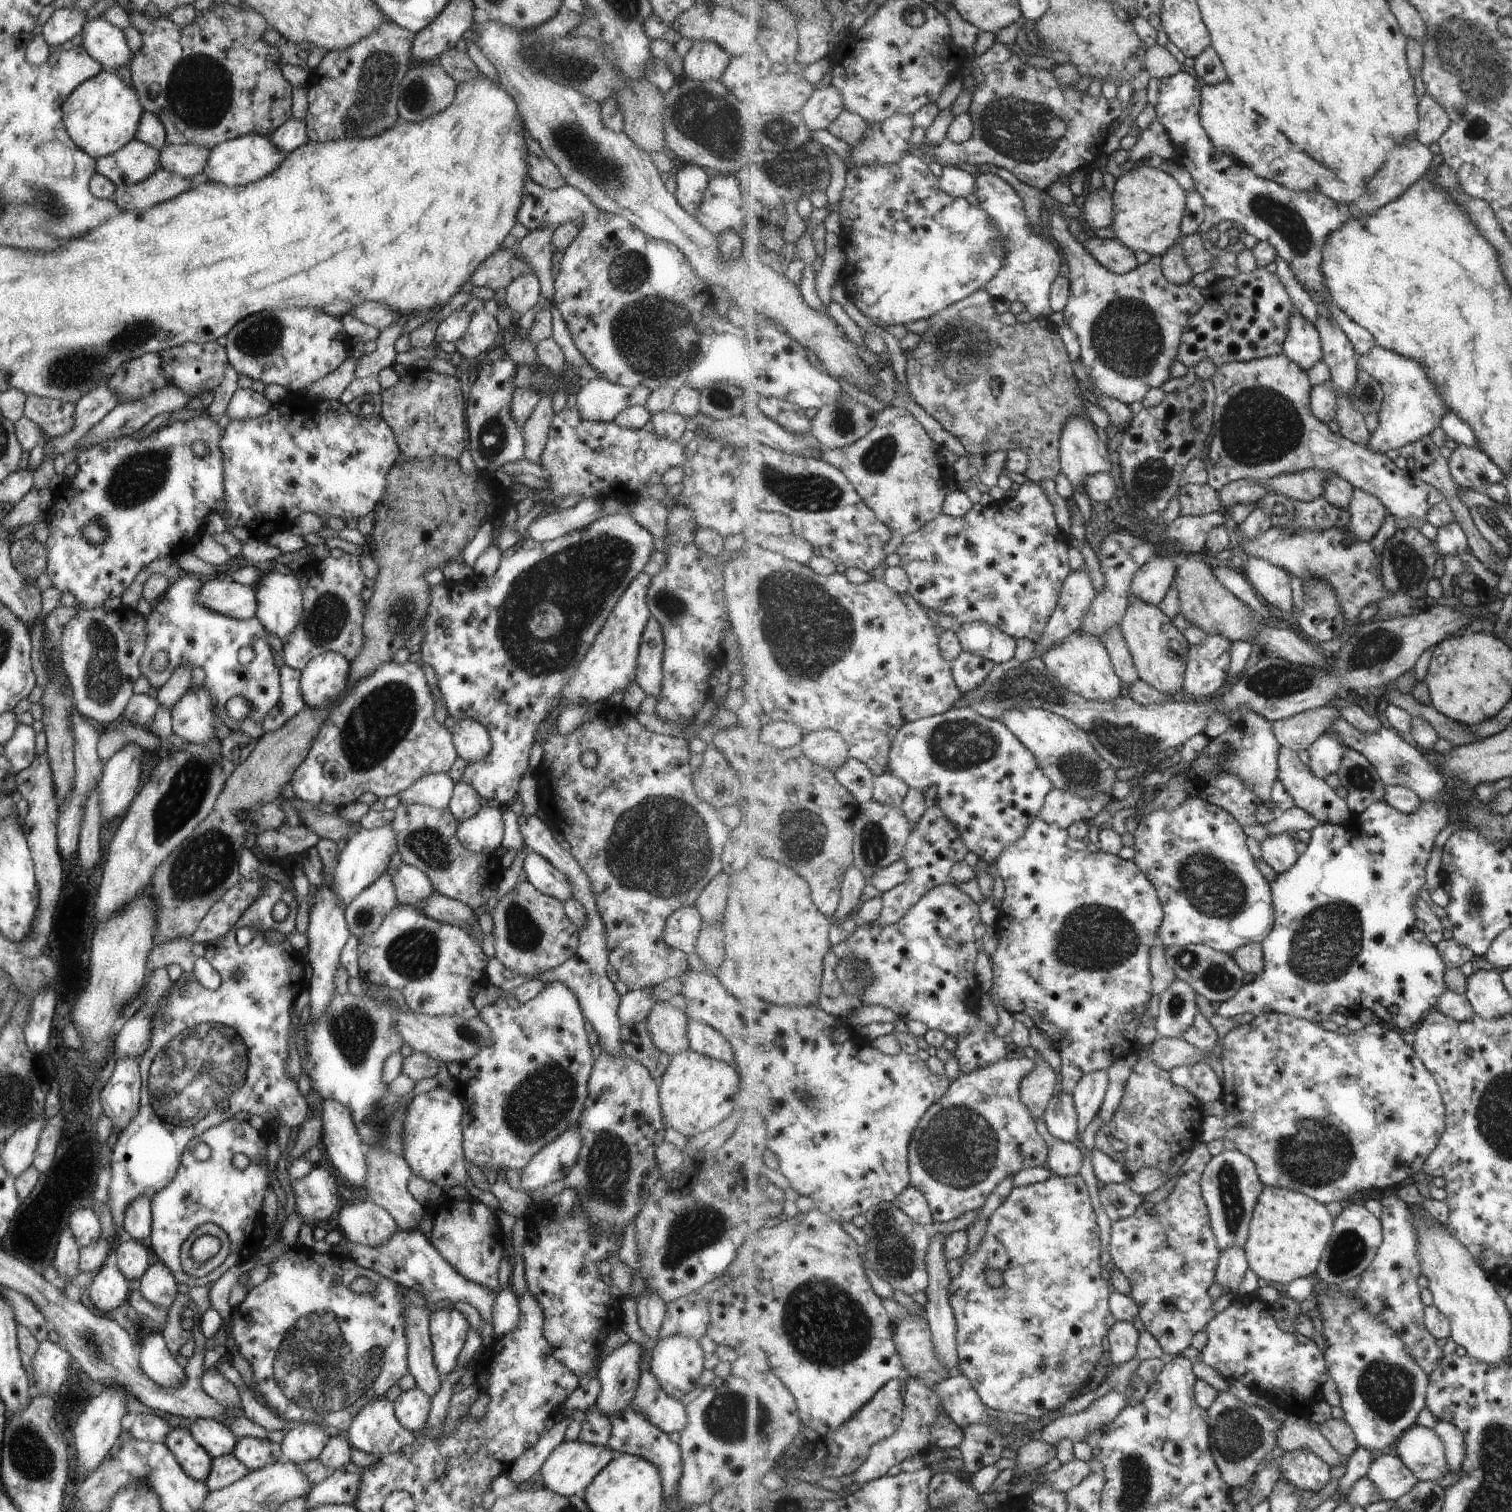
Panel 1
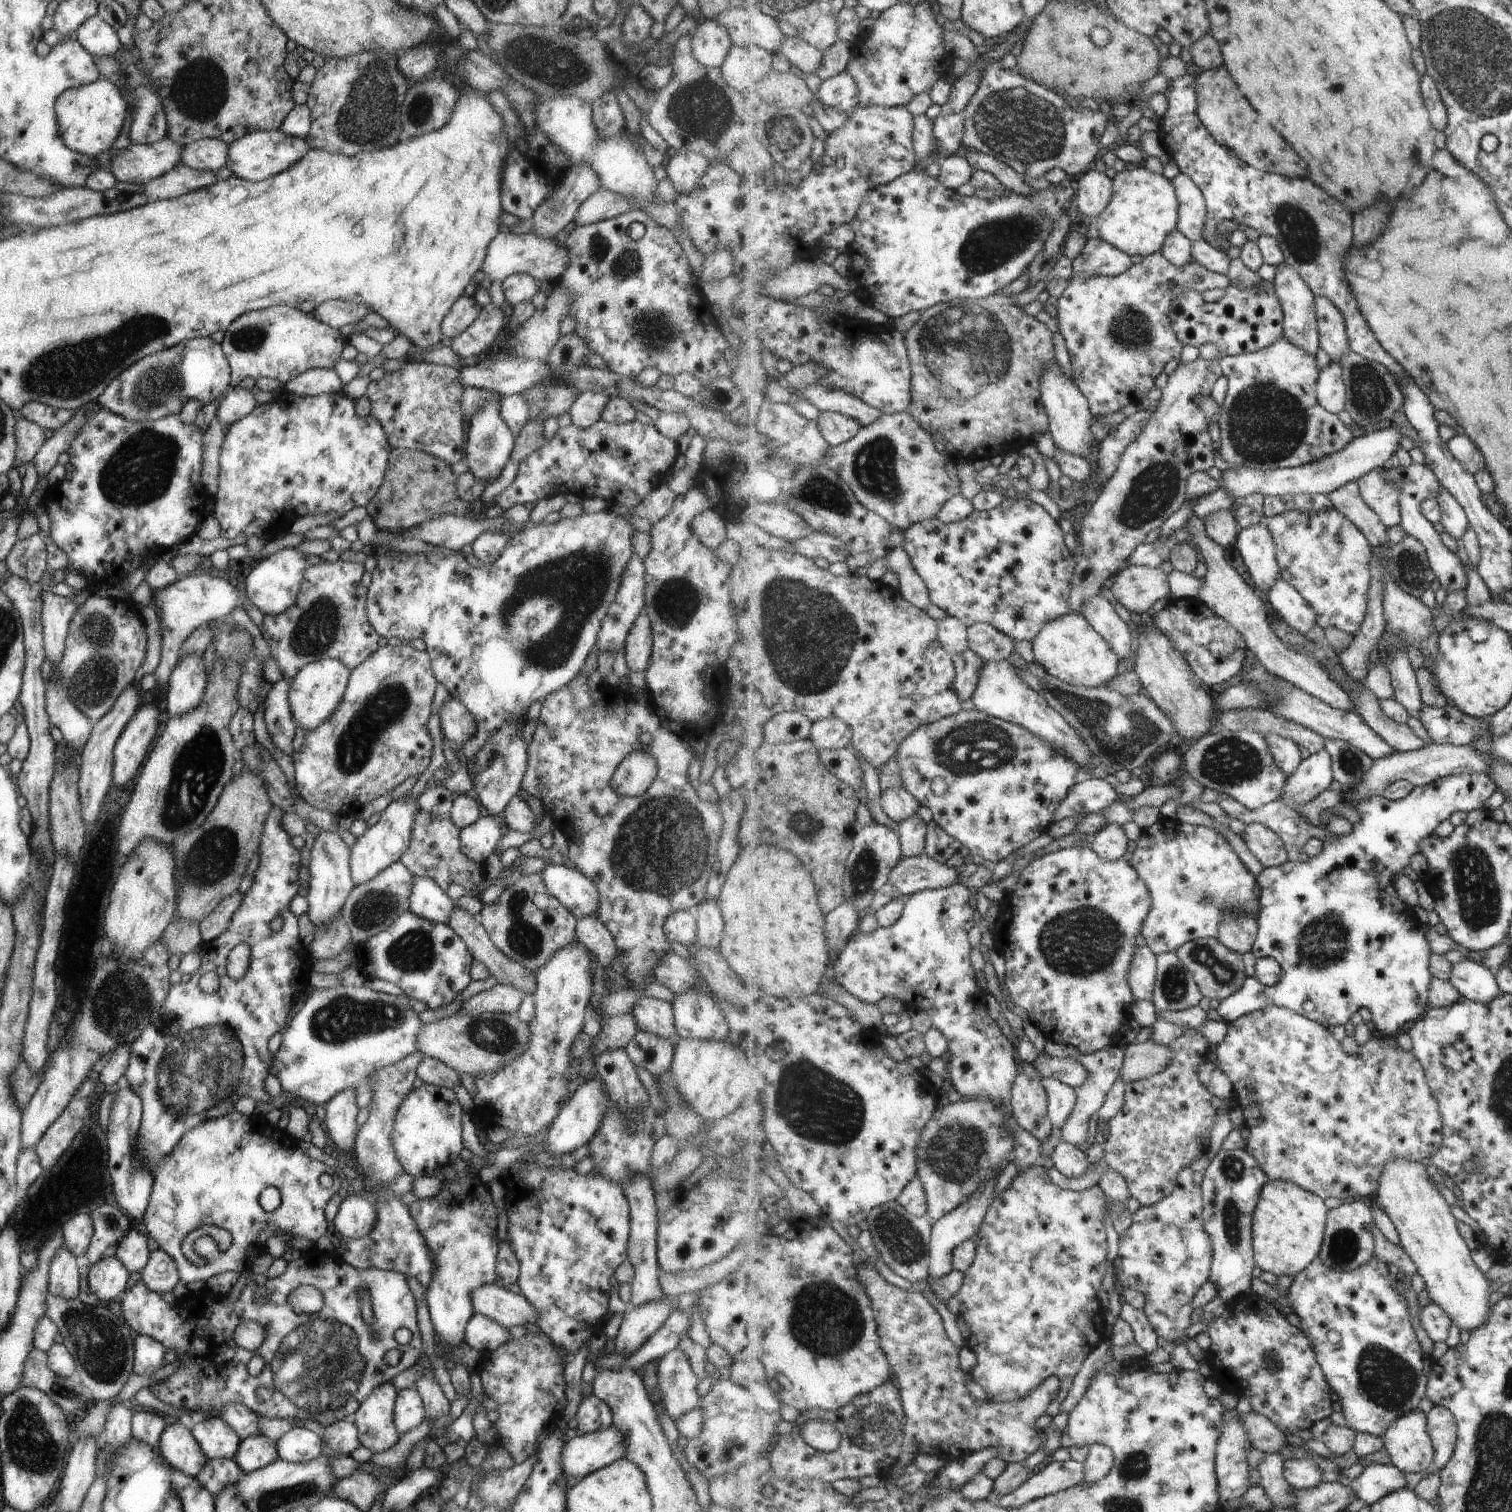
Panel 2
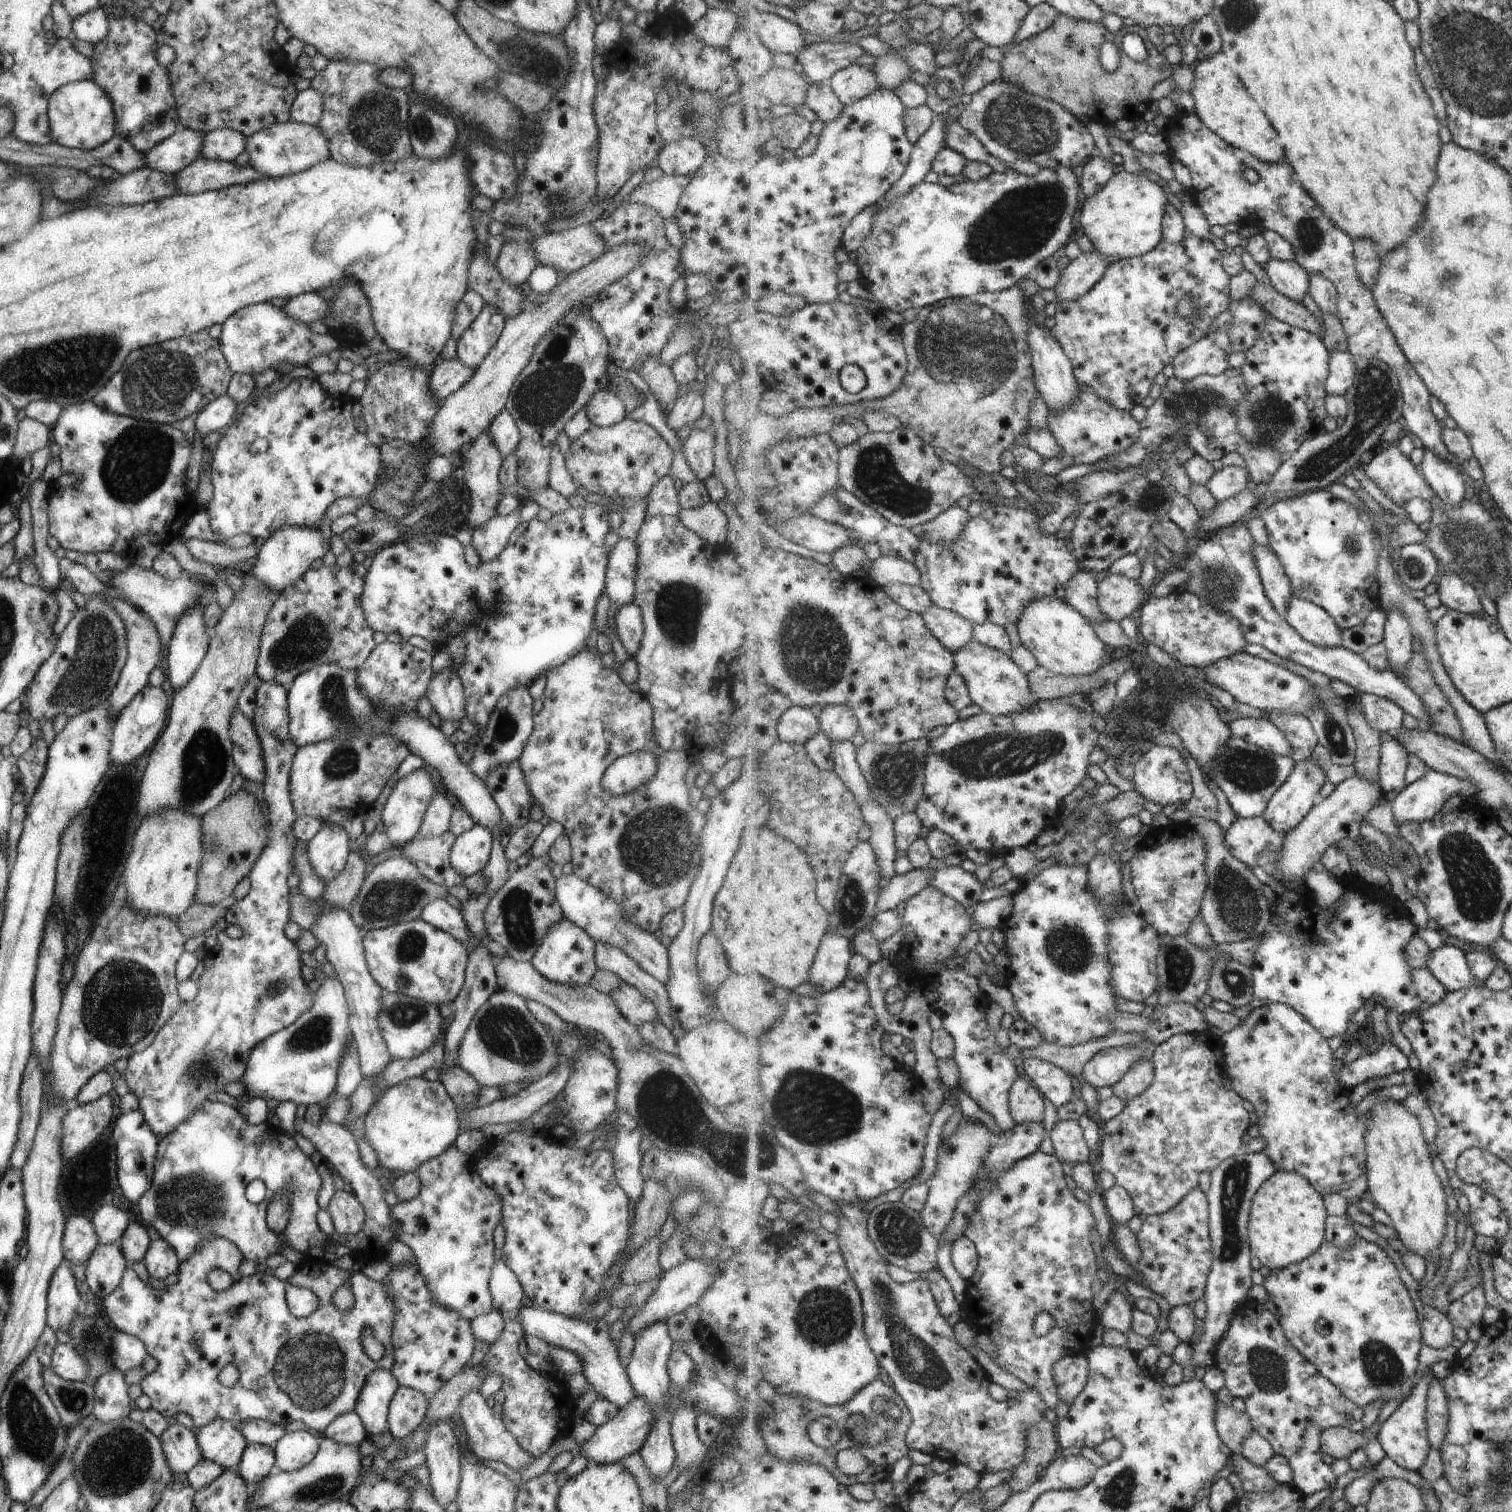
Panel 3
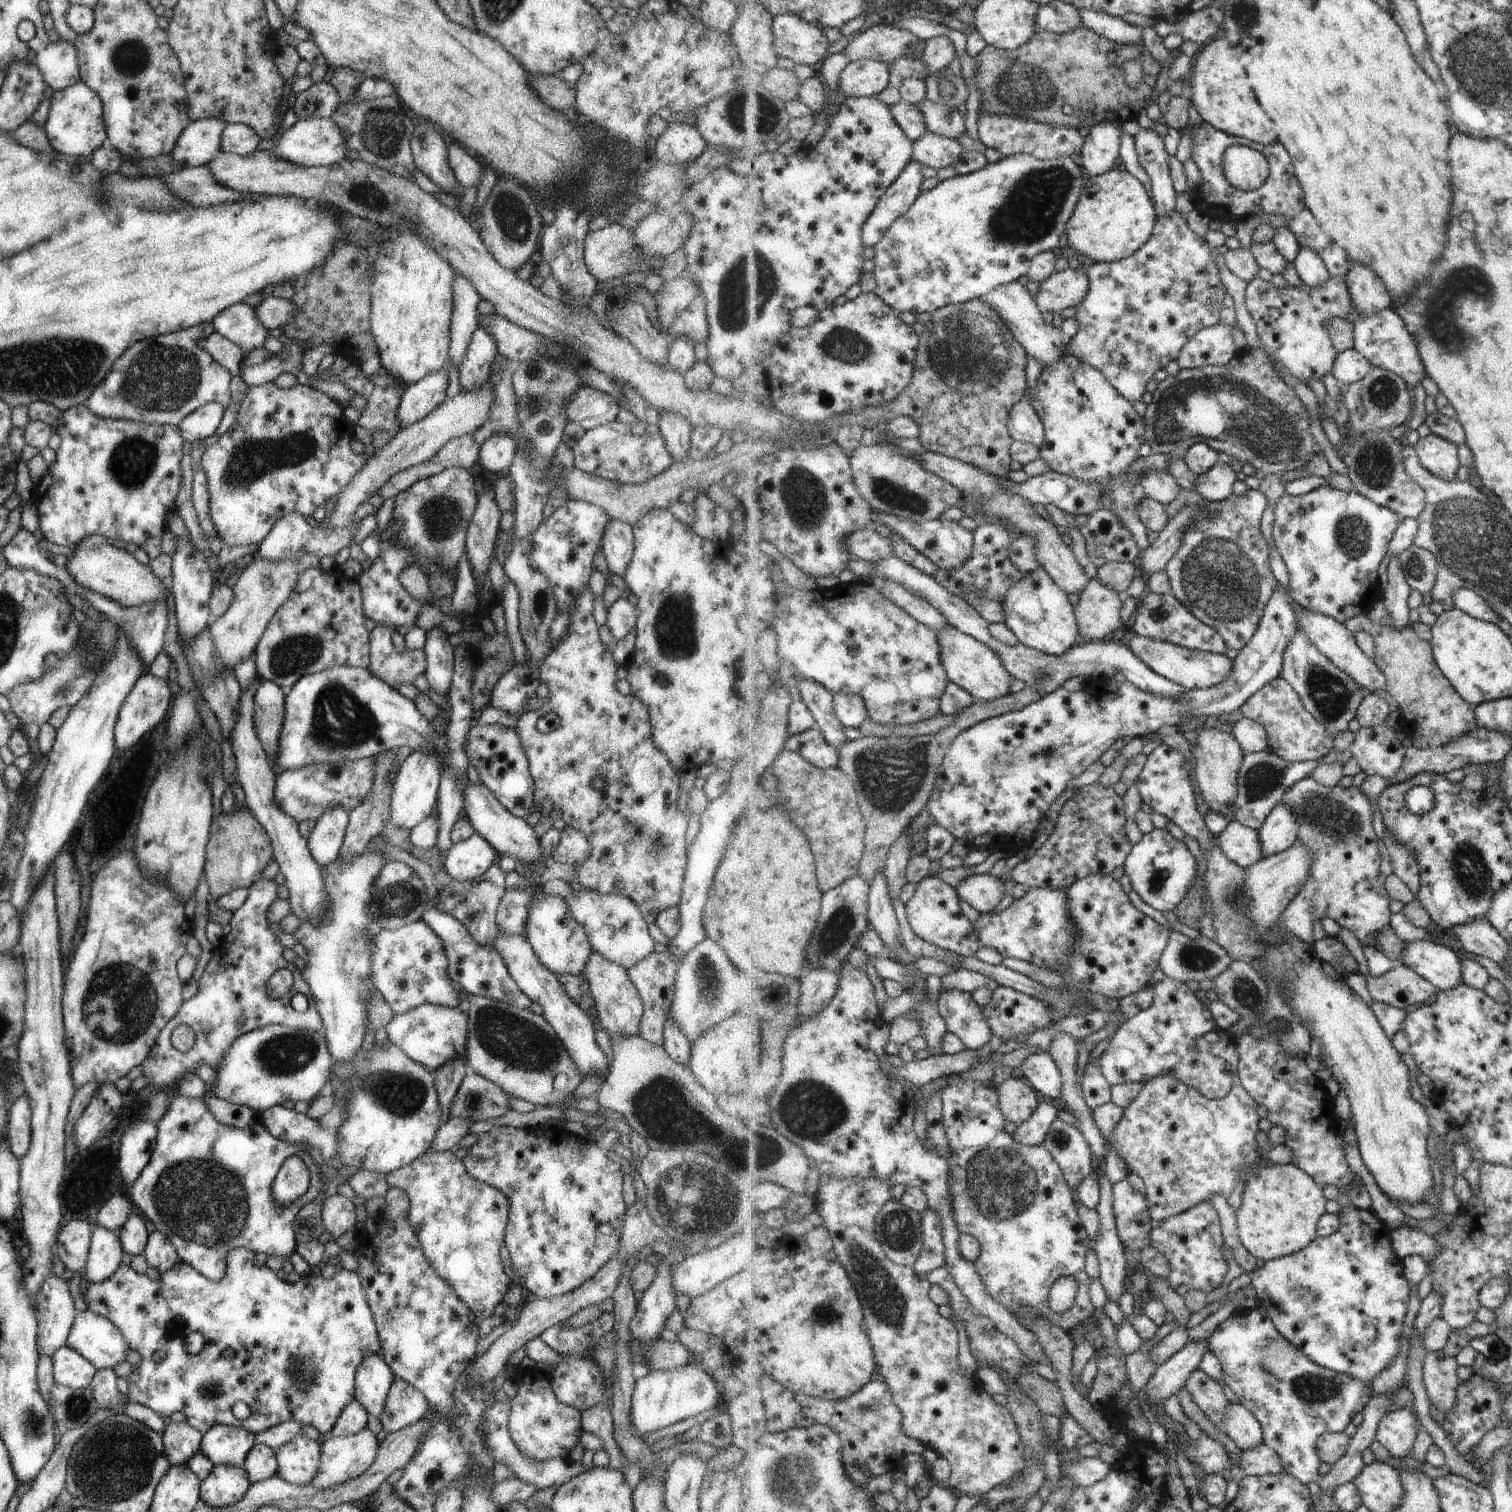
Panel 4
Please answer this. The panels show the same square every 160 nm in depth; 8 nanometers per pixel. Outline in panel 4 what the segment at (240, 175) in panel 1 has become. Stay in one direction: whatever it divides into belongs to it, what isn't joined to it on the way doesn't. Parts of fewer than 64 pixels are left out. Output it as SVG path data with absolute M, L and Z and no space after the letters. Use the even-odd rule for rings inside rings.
M327 117L297 119L279 138L273 141L272 152L278 159L306 167L330 165L346 156L346 142L342 130Z

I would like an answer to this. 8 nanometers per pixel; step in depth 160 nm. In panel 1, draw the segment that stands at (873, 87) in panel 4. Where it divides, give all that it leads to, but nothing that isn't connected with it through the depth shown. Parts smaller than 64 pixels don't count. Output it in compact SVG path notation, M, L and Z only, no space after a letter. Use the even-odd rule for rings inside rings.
M824 86L817 88L807 105L800 111L800 116L812 133L817 130L829 130L829 126L844 111L843 96L837 88Z

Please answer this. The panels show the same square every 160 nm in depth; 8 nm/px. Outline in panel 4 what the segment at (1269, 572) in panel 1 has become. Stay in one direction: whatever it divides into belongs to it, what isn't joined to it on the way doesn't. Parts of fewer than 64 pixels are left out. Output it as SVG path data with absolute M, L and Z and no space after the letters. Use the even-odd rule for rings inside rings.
M1306 610L1299 619L1299 629L1306 632L1306 635L1313 641L1313 644L1327 657L1333 664L1344 670L1349 676L1355 679L1360 688L1369 691L1385 690L1387 681L1381 669L1375 664L1374 659L1367 656L1357 644L1354 633L1338 620L1327 615Z

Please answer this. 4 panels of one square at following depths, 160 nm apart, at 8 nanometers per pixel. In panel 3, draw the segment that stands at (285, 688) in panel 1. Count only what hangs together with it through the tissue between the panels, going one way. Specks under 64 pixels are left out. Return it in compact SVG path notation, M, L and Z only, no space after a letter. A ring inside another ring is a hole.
M260 681L256 688L254 709L251 716L252 725L262 750L265 776L262 780L263 794L269 811L268 839L248 872L250 880L249 891L245 896L227 906L224 920L229 926L237 924L242 930L238 938L227 937L223 931L219 932L206 947L202 961L202 974L196 981L198 991L193 1000L181 1003L157 1031L155 1038L148 1048L132 1054L127 1058L123 1076L129 1092L133 1092L139 1099L138 1109L149 1128L161 1138L175 1128L175 1125L193 1111L196 1111L202 1100L212 1098L211 1094L223 1090L227 1082L240 1080L246 1067L246 1056L250 1048L263 1040L267 1035L291 1024L314 1001L315 992L307 988L301 979L299 951L283 934L283 927L289 916L289 888L285 883L292 872L290 852L296 841L291 832L291 823L296 819L288 795L288 778L292 765L292 758L297 748L289 738L288 712L286 691L275 683ZM277 982L285 982L285 989L281 994L269 998L271 987Z

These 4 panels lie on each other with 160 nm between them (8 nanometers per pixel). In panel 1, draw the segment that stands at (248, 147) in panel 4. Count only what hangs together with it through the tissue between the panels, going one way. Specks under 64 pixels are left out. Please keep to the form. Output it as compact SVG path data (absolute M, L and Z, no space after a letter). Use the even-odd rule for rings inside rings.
M187 142L185 145L163 146L159 150L159 162L157 166L163 172L181 176L181 178L192 178L200 174L205 166L209 149L195 146Z

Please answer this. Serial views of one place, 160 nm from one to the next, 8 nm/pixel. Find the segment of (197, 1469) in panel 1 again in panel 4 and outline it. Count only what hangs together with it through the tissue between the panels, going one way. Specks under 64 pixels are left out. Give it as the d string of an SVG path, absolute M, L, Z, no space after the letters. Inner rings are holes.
M184 1420L164 1426L161 1437L170 1466L185 1465L187 1459L200 1450L202 1433Z

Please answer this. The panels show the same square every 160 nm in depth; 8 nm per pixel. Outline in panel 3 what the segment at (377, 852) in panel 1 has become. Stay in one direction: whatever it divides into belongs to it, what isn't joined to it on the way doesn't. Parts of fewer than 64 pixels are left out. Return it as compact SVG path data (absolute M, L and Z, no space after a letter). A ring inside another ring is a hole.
M424 766L411 770L393 785L393 790L380 812L380 820L385 829L384 833L390 843L393 844L390 849L401 848L395 846L395 844L402 844L403 846L414 838L433 793L439 789L438 781L425 771Z

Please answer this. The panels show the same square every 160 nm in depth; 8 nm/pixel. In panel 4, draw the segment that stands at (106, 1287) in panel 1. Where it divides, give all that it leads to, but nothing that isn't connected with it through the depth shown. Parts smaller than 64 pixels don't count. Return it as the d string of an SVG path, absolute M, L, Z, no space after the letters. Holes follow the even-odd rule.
M97 1225L91 1232L90 1243L82 1276L88 1282L105 1280L119 1265L123 1251L118 1230L107 1230Z

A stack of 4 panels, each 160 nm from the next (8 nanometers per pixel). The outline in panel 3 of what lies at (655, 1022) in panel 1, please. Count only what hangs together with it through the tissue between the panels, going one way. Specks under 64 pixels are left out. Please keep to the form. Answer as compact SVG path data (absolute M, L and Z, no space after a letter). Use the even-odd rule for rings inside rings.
M621 981L613 990L608 992L615 1008L623 1015L630 1025L640 1027L643 1023L657 1020L656 1008L652 1002L640 995L640 992Z

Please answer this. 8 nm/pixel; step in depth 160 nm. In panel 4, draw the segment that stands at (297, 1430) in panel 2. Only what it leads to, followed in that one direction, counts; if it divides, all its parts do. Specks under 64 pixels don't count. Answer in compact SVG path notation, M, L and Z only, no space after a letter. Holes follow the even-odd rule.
M296 1436L275 1450L277 1472L285 1482L307 1485L315 1476L320 1461L320 1443Z

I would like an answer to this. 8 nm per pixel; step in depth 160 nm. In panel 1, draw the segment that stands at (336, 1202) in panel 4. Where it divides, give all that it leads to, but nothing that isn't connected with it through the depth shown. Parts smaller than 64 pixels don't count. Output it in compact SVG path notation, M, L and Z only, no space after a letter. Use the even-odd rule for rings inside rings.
M369 1199L343 1206L337 1222L349 1242L369 1248L385 1244L397 1230L391 1216Z

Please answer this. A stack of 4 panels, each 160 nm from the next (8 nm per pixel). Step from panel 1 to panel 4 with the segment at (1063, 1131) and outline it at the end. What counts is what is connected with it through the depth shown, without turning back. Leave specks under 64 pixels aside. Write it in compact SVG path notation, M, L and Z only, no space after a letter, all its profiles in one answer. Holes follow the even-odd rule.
M1047 1051L1029 1055L1021 1064L1023 1078L1028 1081L1040 1095L1057 1102L1062 1095L1062 1076L1055 1059Z

